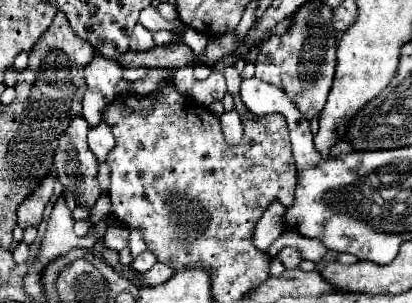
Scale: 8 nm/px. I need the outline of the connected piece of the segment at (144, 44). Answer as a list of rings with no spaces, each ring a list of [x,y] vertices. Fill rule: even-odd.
[[[141,24],[135,26],[133,30],[133,38],[131,38],[131,50],[133,52],[139,52],[139,50],[151,50],[155,46],[153,42],[153,36],[147,28],[143,28]]]

